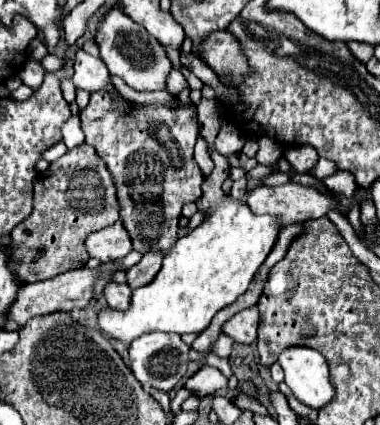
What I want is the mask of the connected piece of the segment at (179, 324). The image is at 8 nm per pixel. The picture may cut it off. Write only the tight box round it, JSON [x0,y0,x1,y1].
[98,199,278,347]

